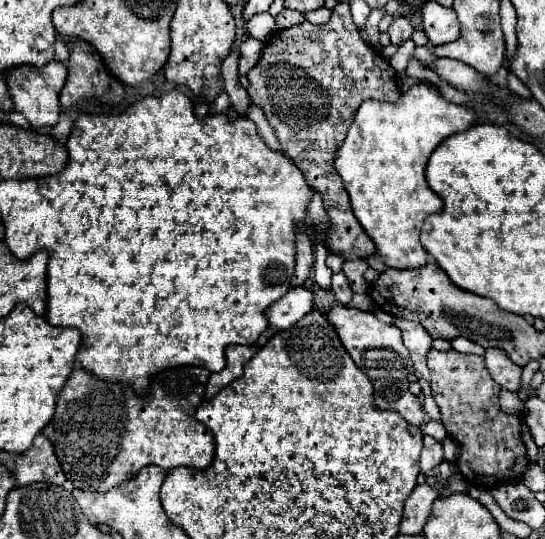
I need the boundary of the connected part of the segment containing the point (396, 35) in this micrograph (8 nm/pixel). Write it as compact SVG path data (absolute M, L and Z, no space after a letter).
M396 17L388 29L388 35L390 35L390 41L394 45L400 45L404 43L406 39L410 39L412 35L412 25L410 21L406 21L406 17Z

